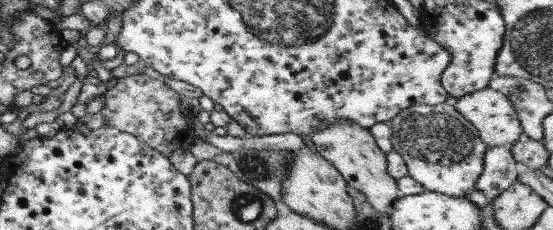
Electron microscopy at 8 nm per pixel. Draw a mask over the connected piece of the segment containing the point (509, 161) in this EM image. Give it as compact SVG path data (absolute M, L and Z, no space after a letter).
M510 147L488 148L484 156L484 169L467 198L482 210L488 203L493 203L502 191L516 183L517 175L516 161Z

